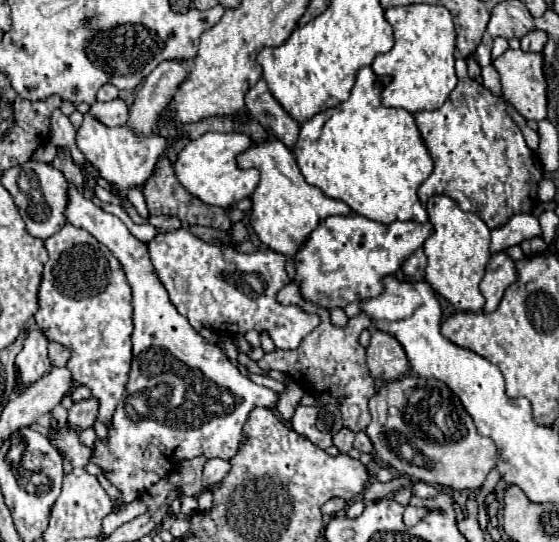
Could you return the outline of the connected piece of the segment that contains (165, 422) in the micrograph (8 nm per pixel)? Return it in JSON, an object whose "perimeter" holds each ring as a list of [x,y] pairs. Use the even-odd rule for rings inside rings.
{"perimeter":[[[73,185],[69,187],[67,221],[75,227],[89,231],[99,243],[109,247],[109,251],[123,265],[127,281],[133,289],[133,363],[125,387],[125,397],[121,397],[115,407],[107,437],[95,439],[95,445],[91,447],[91,463],[99,465],[107,481],[121,493],[121,505],[113,505],[113,513],[121,513],[151,485],[175,473],[175,467],[187,459],[205,455],[207,459],[219,457],[223,461],[231,461],[237,455],[241,441],[245,439],[243,425],[247,423],[249,413],[257,407],[275,409],[279,403],[279,393],[269,387],[255,385],[253,381],[243,377],[217,345],[207,343],[195,329],[191,329],[189,321],[177,313],[167,297],[167,291],[155,277],[143,241],[135,239],[119,217],[103,211],[93,201],[85,199]]]}

